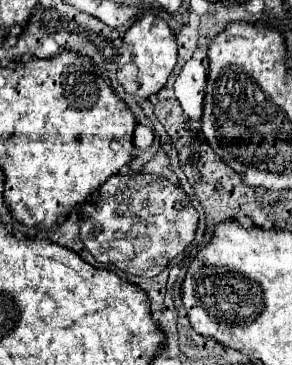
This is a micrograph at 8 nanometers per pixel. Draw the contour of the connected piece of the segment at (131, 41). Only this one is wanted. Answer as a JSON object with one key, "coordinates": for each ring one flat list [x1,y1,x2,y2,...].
{"coordinates":[[146,14,142,18,138,18,122,38,117,79,128,94,132,94,136,98,150,98,152,94,158,94,164,88,174,64,176,64,174,32,168,28,168,24,162,18,158,18,154,14]]}

